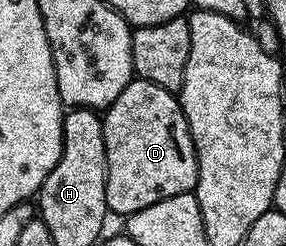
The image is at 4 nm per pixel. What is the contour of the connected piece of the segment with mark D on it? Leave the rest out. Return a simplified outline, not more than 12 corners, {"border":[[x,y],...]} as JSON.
{"border":[[131,80],[105,109],[106,207],[193,192],[179,97]]}

